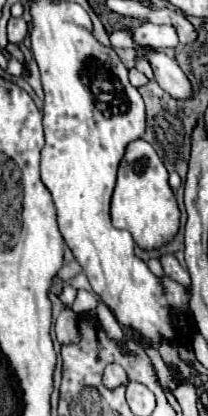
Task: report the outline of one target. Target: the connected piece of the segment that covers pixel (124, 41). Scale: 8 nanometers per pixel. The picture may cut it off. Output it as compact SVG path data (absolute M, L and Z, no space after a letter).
M119 30L111 34L111 46L113 48L137 48L133 38L129 38L129 30Z

